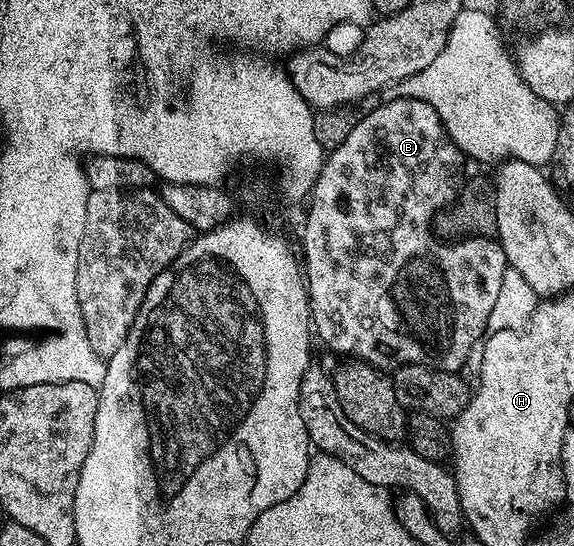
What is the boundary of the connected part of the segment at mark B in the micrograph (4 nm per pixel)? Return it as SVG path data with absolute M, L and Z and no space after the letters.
M397 98L394 101L385 101L377 105L371 113L364 113L360 119L360 123L356 123L356 127L352 127L352 132L349 133L348 139L344 139L344 143L340 143L340 147L329 150L325 154L322 170L320 175L316 179L314 184L314 190L311 191L308 198L308 206L310 210L306 213L306 222L302 225L302 253L300 249L300 257L304 262L304 276L306 278L306 288L310 294L310 319L312 322L313 332L331 349L334 353L343 353L343 358L346 359L357 359L359 361L367 361L369 365L374 365L376 368L383 371L393 371L400 368L402 365L429 365L432 369L443 369L449 373L457 373L465 366L466 361L469 359L469 352L472 351L476 346L483 340L484 334L487 332L486 324L488 323L488 317L492 312L492 307L495 306L496 295L500 292L500 285L504 281L504 273L508 268L506 264L506 256L502 250L501 245L498 244L497 240L488 237L476 237L470 244L458 245L457 248L439 248L438 245L434 245L434 241L430 240L430 237L426 237L426 221L430 221L430 212L436 206L440 198L440 191L438 191L438 181L443 185L444 190L450 191L455 188L454 176L462 169L462 162L464 162L464 156L461 150L458 149L456 143L446 133L445 127L441 123L440 115L436 113L429 106L428 103L422 102L420 99L414 98Z

